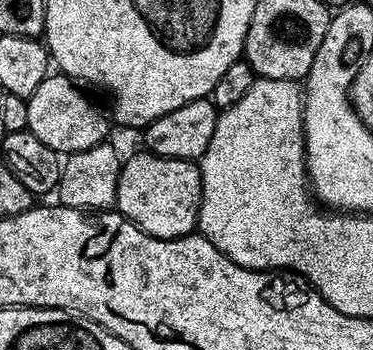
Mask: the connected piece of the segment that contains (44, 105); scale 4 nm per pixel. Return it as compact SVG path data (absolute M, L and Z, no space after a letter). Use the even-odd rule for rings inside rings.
M59 72L49 73L48 77L34 88L34 92L26 101L28 104L28 130L46 148L56 151L61 156L76 154L80 150L89 150L91 146L99 146L108 134L109 119L79 90L73 79Z

